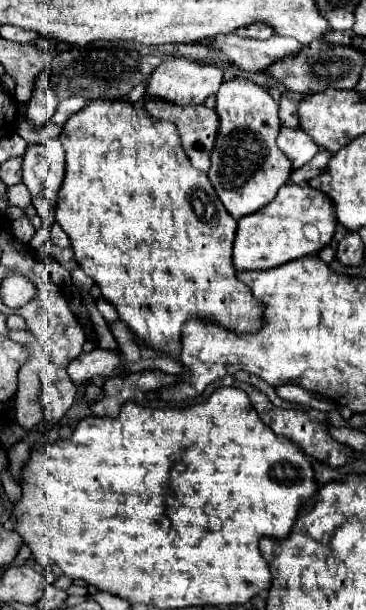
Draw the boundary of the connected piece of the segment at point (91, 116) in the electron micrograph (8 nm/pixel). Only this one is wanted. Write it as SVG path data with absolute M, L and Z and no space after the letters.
M96 99L96 101L90 101L82 111L72 115L64 123L64 129L62 129L58 139L62 141L64 151L66 151L66 175L64 175L60 193L58 193L56 221L70 237L74 257L76 257L80 269L94 279L94 283L100 287L104 301L108 301L110 305L116 307L118 321L122 321L128 327L128 331L134 335L134 339L140 345L156 351L160 355L168 355L172 359L180 357L182 327L190 319L204 319L208 323L214 323L214 325L220 325L228 331L234 331L236 335L248 335L248 333L256 333L258 329L262 329L264 305L262 305L262 301L258 301L252 295L252 291L244 283L240 283L236 279L236 271L232 267L232 243L234 243L234 235L236 235L236 219L230 217L230 213L224 209L222 201L216 197L216 191L210 185L206 173L202 173L190 165L188 157L182 151L180 137L178 137L174 123L154 119L144 111L144 107L130 105L122 99L116 99L116 101Z

